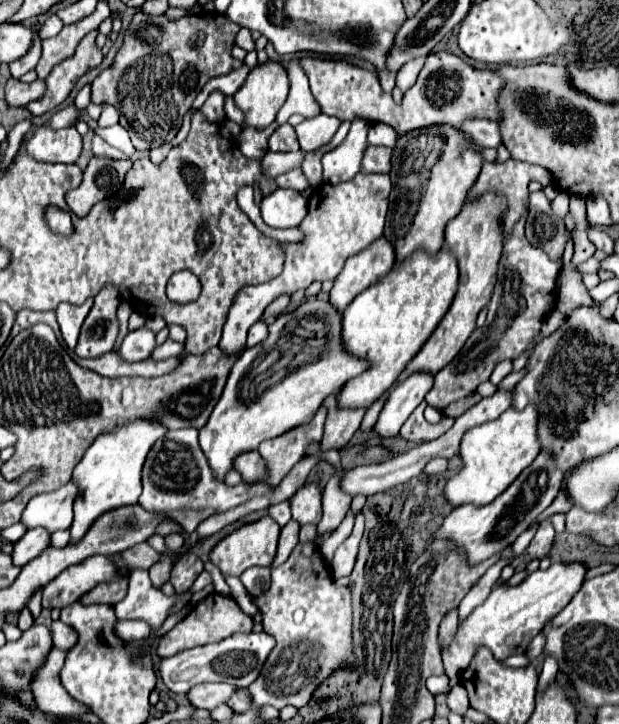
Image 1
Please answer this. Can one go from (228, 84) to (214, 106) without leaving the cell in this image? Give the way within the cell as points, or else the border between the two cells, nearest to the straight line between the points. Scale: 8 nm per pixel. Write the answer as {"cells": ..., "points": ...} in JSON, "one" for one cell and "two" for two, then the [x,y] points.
{"cells":"two","points":[[201,111],[204,102],[207,100],[207,97],[214,90],[221,90],[225,94],[225,96]]}

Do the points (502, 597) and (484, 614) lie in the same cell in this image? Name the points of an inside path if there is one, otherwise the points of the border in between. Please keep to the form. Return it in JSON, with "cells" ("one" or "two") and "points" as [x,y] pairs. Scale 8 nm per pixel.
{"cells":"one","points":[[495,615]]}

